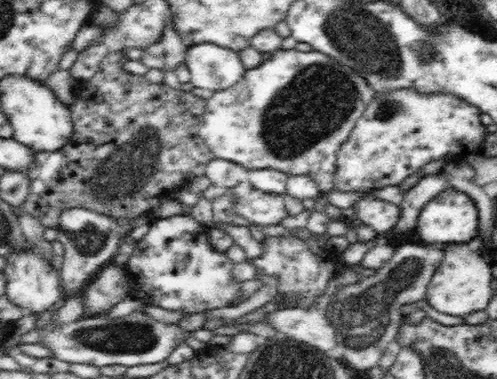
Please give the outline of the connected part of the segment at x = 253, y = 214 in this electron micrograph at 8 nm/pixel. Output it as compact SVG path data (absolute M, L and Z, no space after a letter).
M250 180L230 188L234 197L234 213L255 225L279 224L288 212L280 193L267 193L252 186Z

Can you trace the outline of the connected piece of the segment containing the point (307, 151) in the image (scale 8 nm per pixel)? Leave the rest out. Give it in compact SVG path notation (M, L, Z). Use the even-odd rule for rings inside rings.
M276 49L276 52L272 52L272 56L268 60L264 60L262 64L254 68L245 69L244 76L230 88L207 94L198 127L200 128L200 136L204 139L204 143L212 148L213 157L230 160L230 162L238 163L248 170L268 168L282 171L287 175L310 175L316 181L316 184L318 184L320 192L329 193L330 191L334 191L332 187L332 176L335 173L336 151L347 139L349 133L352 132L367 104L373 100L374 95L373 88L369 86L364 78L326 54L316 52L315 50L312 52L298 52L296 49Z

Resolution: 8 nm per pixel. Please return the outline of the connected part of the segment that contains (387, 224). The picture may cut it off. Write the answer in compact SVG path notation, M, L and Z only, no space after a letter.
M371 192L362 195L354 204L355 218L370 225L379 234L386 233L397 223L400 207L374 197Z

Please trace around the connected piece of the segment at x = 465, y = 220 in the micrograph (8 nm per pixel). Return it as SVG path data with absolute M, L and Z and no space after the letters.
M450 186L422 207L415 230L420 236L421 244L468 243L478 232L478 209L468 194Z

